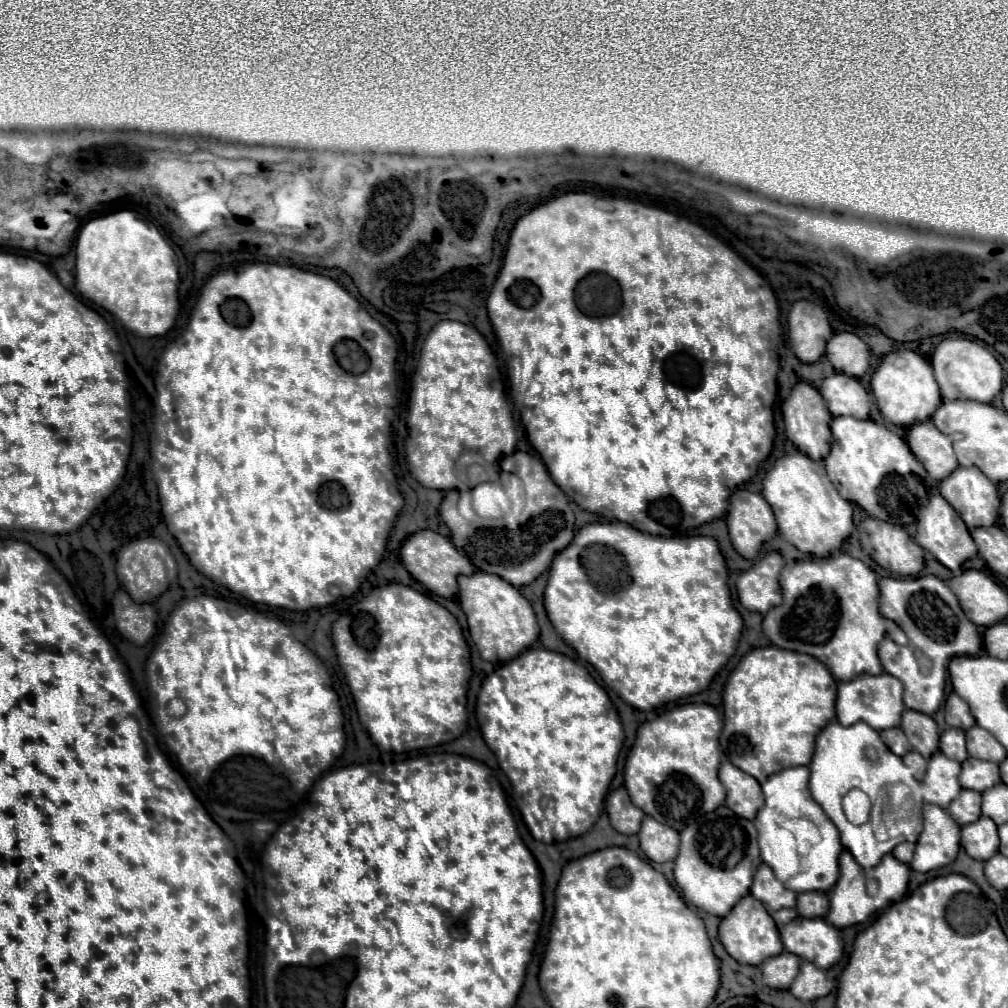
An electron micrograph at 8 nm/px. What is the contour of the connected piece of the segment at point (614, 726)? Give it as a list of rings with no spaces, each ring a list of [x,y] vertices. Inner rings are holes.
[[[529,648],[529,650],[521,652],[517,658],[501,664],[491,676],[487,676],[483,680],[481,690],[477,694],[477,722],[481,726],[481,732],[483,732],[483,738],[485,738],[487,746],[495,752],[501,770],[509,776],[514,800],[520,809],[524,822],[536,840],[547,844],[566,841],[575,838],[575,836],[585,834],[595,824],[595,820],[599,818],[599,810],[603,808],[603,800],[605,800],[607,788],[609,788],[609,784],[613,780],[613,774],[617,770],[617,758],[619,750],[623,746],[625,734],[623,734],[617,710],[613,708],[607,692],[595,682],[595,678],[589,674],[589,670],[585,666],[577,664],[575,660],[571,660],[571,658],[563,656],[563,654],[541,650],[541,648],[537,648],[537,650]]]

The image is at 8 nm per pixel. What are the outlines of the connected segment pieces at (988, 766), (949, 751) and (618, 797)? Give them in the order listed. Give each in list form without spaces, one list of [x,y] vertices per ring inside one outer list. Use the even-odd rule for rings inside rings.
[[[967,758],[961,764],[961,774],[959,782],[963,788],[971,788],[977,792],[983,792],[995,784],[999,784],[999,766],[995,762],[987,760],[977,760],[977,758]]]
[[[947,728],[941,734],[941,746],[939,750],[951,758],[951,760],[959,760],[963,762],[967,758],[967,748],[965,748],[965,732],[959,728]]]
[[[623,786],[613,790],[607,796],[607,814],[609,814],[611,826],[621,834],[637,834],[645,816],[643,810],[631,802]]]

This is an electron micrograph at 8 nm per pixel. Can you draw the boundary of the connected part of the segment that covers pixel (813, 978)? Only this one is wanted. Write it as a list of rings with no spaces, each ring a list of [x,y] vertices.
[[[801,962],[799,976],[791,984],[789,992],[799,1000],[817,1000],[827,996],[833,990],[833,980],[827,978],[825,970],[811,962]]]

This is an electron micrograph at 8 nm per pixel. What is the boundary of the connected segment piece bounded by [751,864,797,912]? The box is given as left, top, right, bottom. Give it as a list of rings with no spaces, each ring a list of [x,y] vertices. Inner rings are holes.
[[[761,864],[751,886],[751,894],[767,908],[767,912],[775,912],[781,908],[795,908],[797,894],[787,890],[781,880],[775,878],[773,870],[767,864]]]

